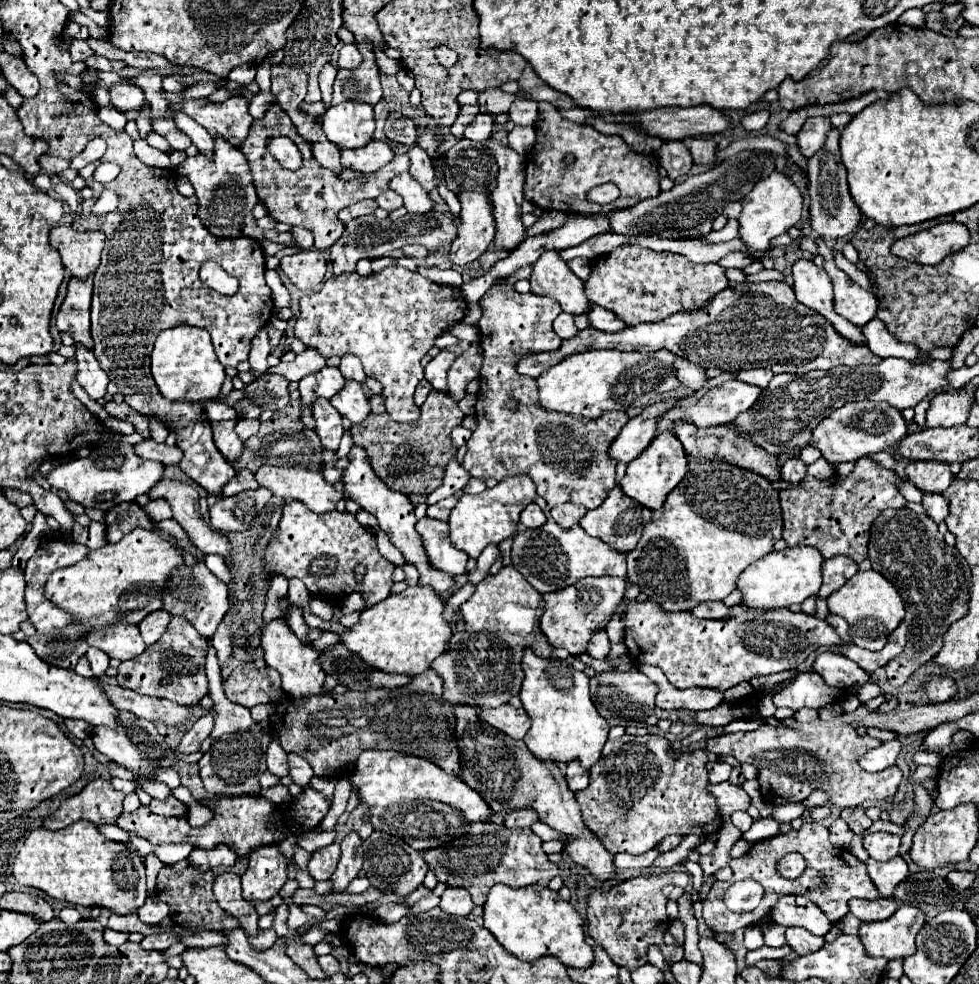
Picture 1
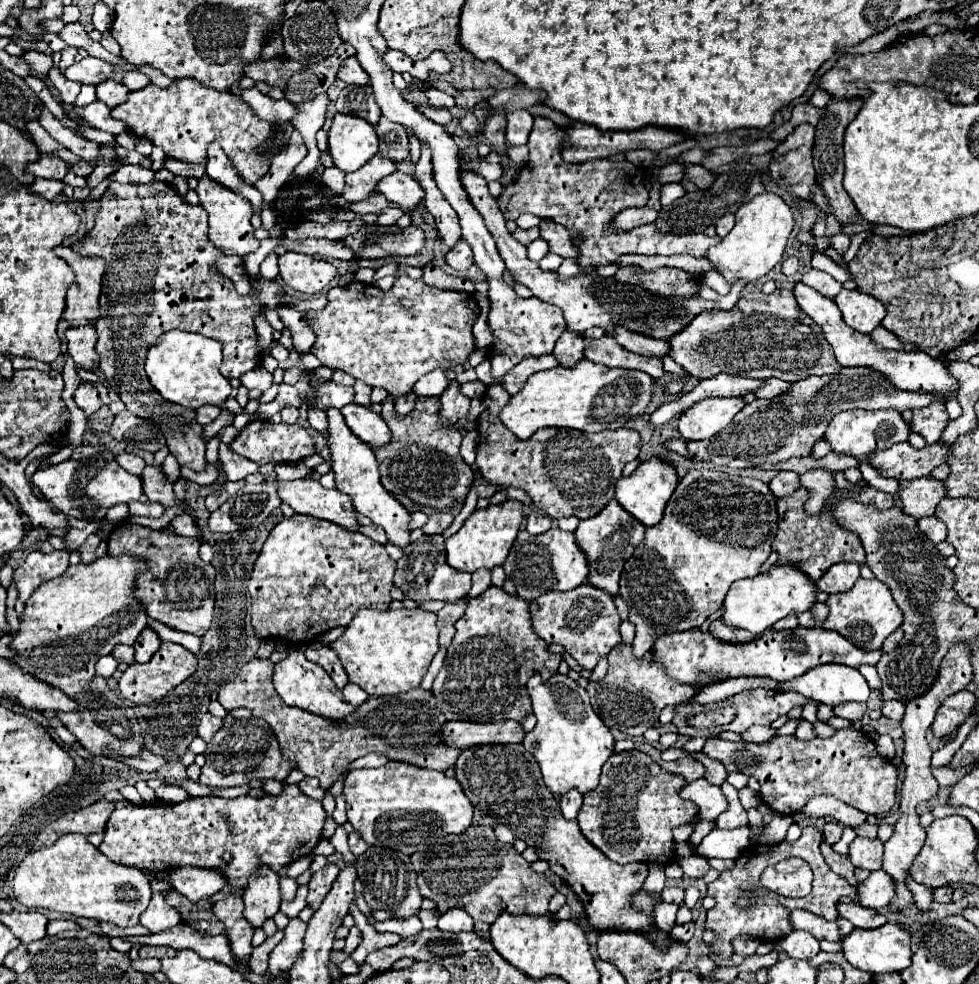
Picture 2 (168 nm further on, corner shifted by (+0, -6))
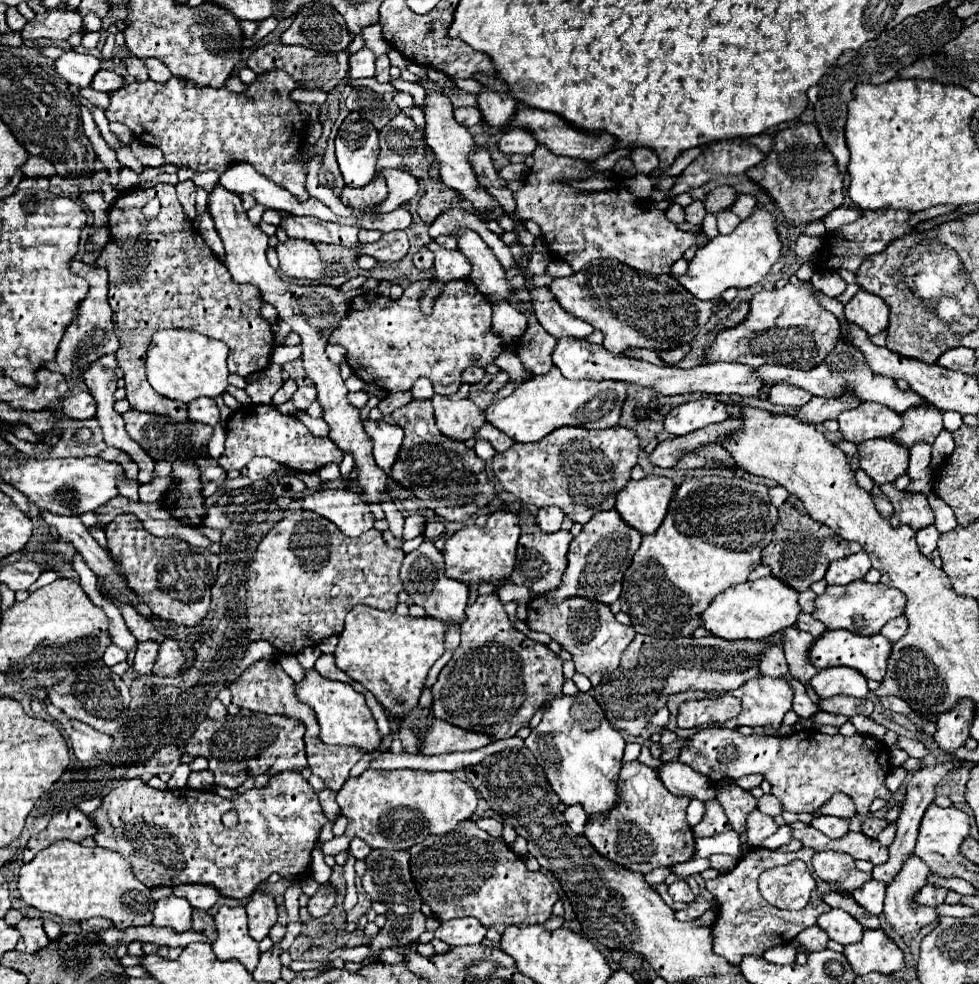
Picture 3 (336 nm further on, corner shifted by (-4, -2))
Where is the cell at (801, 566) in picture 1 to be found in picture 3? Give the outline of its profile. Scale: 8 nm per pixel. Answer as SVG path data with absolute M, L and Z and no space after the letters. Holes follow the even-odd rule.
M767 575L763 579L745 581L719 593L701 619L705 629L723 639L765 639L783 627L795 625L799 613L799 591L783 585L783 581L775 579L775 575Z

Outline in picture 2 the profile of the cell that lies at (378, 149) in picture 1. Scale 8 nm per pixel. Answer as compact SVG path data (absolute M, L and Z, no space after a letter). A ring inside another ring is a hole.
M375 155L375 159L371 159L371 163L367 163L367 167L363 167L363 171L345 175L343 199L349 203L367 199L371 193L375 193L377 183L393 171L397 171L395 163L391 163L389 159L379 159L379 155Z

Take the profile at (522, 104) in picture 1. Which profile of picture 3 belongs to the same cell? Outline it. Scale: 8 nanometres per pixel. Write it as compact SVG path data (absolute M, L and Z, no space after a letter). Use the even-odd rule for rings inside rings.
M511 127L499 139L499 151L503 151L505 155L509 155L509 153L529 155L535 151L535 147L537 147L535 139L531 139L531 135L527 135L527 131L523 131L523 127Z

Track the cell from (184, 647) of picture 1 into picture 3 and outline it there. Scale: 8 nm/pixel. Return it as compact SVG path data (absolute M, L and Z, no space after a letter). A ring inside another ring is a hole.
M165 639L159 649L159 657L153 665L157 677L177 677L185 669L185 655L175 639Z

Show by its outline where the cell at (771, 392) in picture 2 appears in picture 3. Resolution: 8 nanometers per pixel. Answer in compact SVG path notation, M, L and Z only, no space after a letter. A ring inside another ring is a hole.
M777 383L771 387L769 401L775 405L785 405L785 407L801 407L805 405L813 395L805 389L799 389L789 383Z

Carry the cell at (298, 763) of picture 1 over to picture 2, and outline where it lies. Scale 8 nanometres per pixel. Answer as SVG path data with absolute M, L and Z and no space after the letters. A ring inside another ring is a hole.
M305 777L301 783L299 783L299 789L311 797L311 799L317 799L317 801L323 801L325 797L325 791L319 787L319 781L315 777Z

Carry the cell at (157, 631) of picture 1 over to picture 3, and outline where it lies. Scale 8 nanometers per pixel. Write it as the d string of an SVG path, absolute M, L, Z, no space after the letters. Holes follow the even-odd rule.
M141 641L137 645L137 653L135 653L135 661L133 661L133 667L137 673L141 673L141 675L151 673L153 663L159 653L159 645L161 645L159 641Z

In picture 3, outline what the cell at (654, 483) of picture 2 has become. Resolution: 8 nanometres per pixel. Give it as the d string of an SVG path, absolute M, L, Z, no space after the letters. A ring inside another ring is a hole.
M645 475L639 481L631 479L627 487L619 491L615 509L625 523L635 527L643 535L649 535L663 523L673 491L675 485L669 477Z

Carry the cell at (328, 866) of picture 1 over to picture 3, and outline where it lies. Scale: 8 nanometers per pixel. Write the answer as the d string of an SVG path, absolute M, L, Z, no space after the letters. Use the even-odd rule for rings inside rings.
M327 881L327 883L319 885L319 889L317 889L315 895L311 895L307 909L309 909L309 913L311 913L315 919L325 917L325 915L329 913L329 909L333 907L335 897L337 897L337 891L333 891L333 893L327 891L327 887L333 887L333 885L335 885L333 881Z

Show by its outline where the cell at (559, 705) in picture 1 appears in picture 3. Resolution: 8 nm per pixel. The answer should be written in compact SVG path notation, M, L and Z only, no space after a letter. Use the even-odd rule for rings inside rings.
M577 693L577 695L559 695L555 699L547 699L543 707L543 719L541 723L531 729L531 735L525 739L525 747L531 749L535 755L537 763L545 769L545 775L553 787L553 791L559 795L559 799L565 805L583 805L587 815L593 813L607 813L615 801L617 801L617 779L619 779L619 769L621 769L621 759L623 759L623 749L625 749L625 739L617 729L613 729L601 707L595 703L595 699L589 693Z

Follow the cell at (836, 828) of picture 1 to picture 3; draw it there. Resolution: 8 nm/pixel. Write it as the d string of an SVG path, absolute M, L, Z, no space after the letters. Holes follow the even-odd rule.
M819 815L811 821L811 825L815 829L819 829L821 833L825 833L829 839L841 839L849 829L847 829L847 821L839 819L839 817L827 817L827 815Z

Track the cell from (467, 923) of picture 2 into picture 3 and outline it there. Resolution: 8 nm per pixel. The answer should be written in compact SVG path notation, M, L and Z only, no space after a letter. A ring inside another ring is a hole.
M463 917L463 919L451 919L447 923L441 923L441 927L435 931L435 937L455 947L455 945L481 943L485 933L487 929L477 919Z

